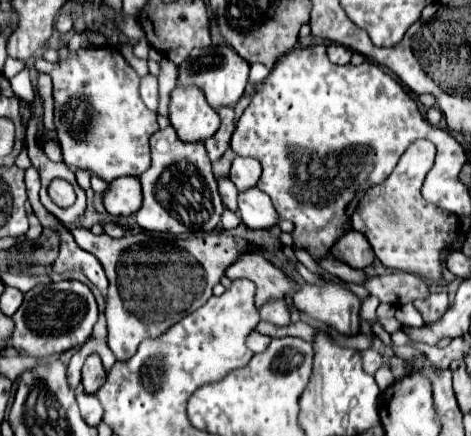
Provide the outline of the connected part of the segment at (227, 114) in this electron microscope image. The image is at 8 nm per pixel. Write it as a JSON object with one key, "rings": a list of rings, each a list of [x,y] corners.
{"rings":[[[220,107],[218,109],[218,115],[220,115],[220,129],[204,141],[204,147],[208,151],[208,157],[210,161],[216,161],[224,155],[224,151],[228,149],[228,143],[230,143],[230,137],[234,133],[234,109],[232,107]]]}

